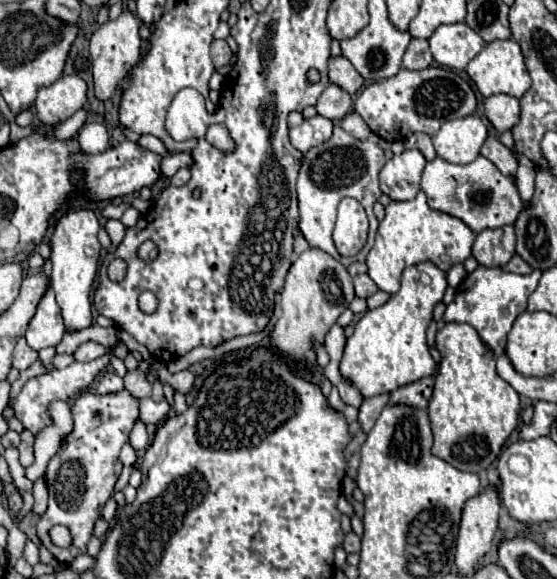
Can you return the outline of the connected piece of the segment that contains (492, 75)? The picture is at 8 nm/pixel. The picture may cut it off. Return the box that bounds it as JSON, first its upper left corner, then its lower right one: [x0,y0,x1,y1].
[466,38,532,98]

